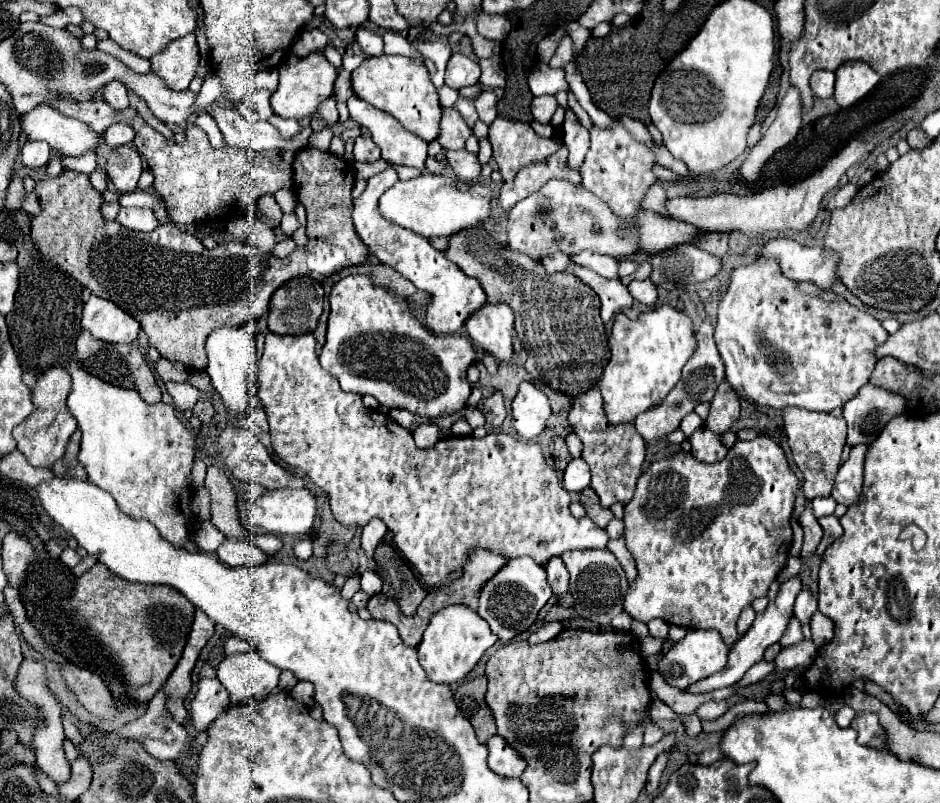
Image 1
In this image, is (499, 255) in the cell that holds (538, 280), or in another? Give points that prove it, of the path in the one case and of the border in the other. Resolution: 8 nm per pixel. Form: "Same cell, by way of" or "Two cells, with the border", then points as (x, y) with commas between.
Same cell, by way of (530, 276)

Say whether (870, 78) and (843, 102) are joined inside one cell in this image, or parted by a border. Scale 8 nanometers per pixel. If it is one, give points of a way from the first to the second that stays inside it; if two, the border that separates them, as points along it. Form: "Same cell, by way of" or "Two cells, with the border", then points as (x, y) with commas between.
Same cell, by way of (859, 94)

